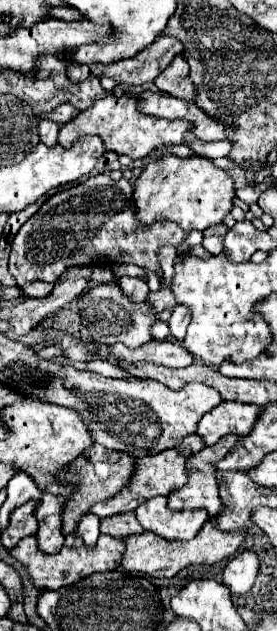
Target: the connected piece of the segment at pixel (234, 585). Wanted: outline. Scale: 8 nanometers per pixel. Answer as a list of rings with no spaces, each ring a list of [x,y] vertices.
[[[241,551],[223,569],[223,583],[229,585],[231,593],[243,595],[253,587],[257,571],[259,571],[257,555],[253,551]]]

